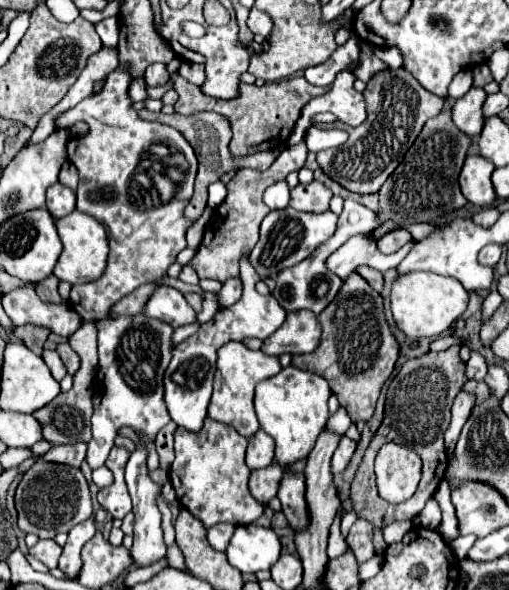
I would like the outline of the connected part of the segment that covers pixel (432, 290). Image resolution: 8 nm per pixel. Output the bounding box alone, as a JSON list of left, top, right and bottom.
[391,273,469,339]

